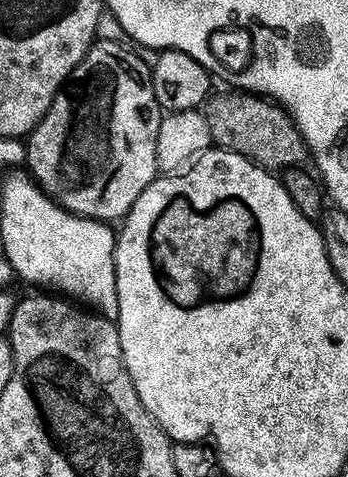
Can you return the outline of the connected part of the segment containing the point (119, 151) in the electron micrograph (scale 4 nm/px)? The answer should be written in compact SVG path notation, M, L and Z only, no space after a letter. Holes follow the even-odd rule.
M98 39L88 49L80 65L76 65L69 80L70 100L65 103L65 98L54 99L48 113L25 140L25 166L29 174L50 198L57 199L70 214L103 221L125 220L136 197L140 197L144 188L159 174L156 137L160 133L164 112L158 106L156 93L152 89L150 69L133 46ZM62 171L74 179L83 179L90 187L62 187Z

